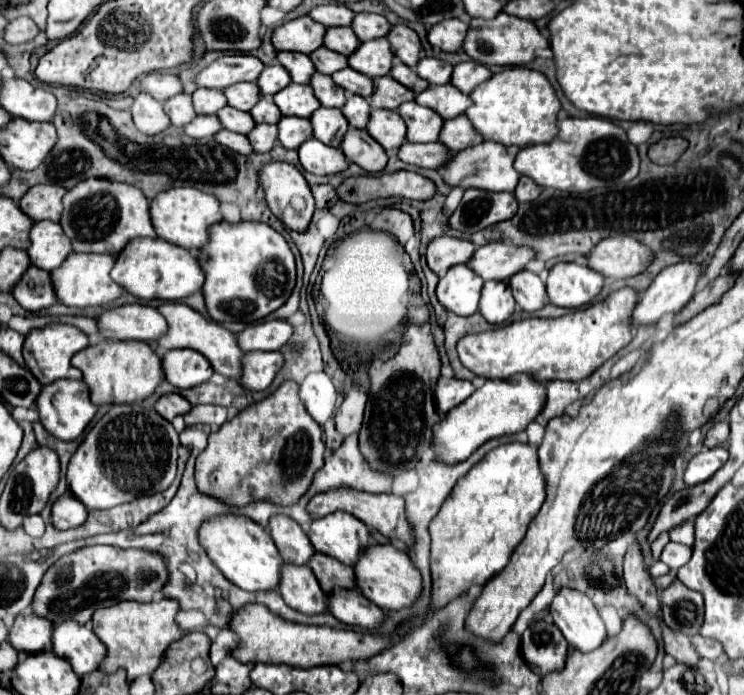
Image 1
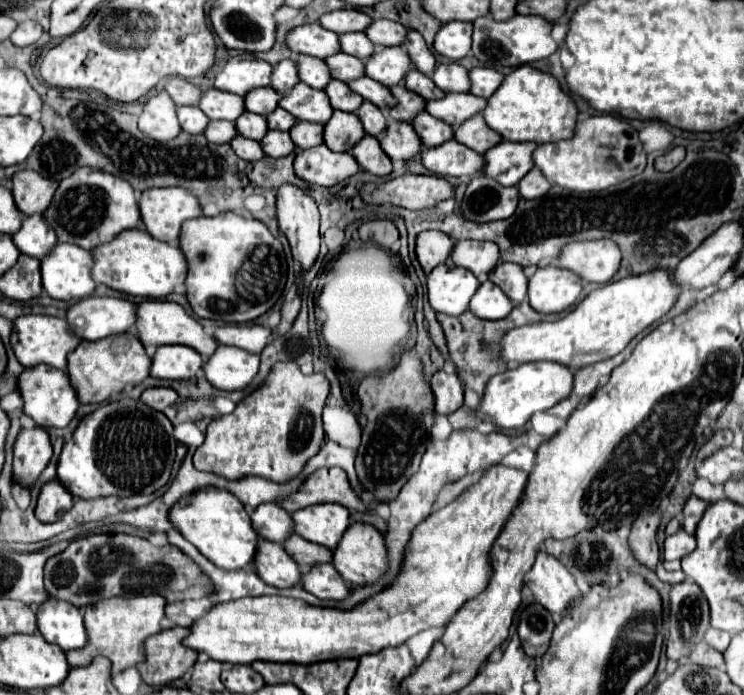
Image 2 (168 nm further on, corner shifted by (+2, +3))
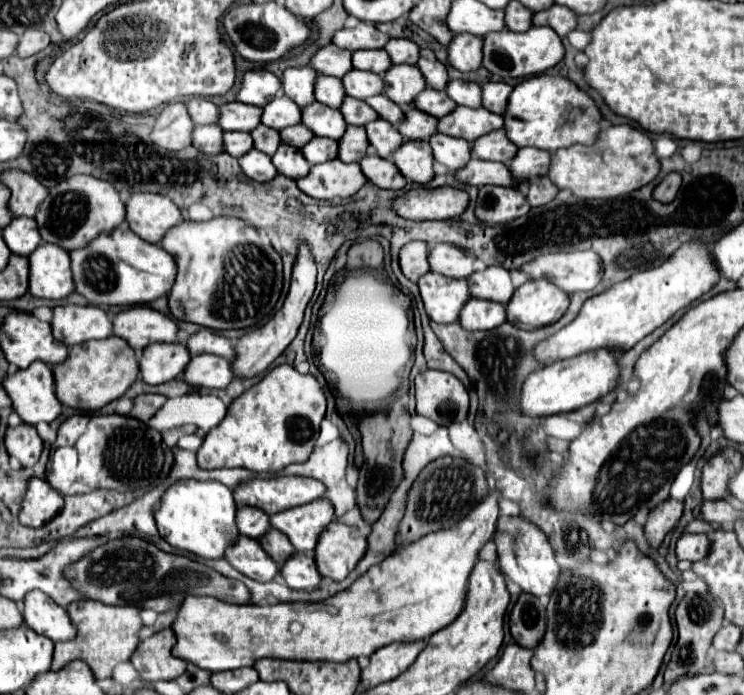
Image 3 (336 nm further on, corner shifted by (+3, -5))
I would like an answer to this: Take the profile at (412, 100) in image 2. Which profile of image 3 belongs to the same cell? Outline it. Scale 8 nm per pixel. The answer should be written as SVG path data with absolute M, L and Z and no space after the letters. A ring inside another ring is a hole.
M412 107L412 109L406 111L406 119L398 127L398 131L406 139L424 139L424 141L428 141L430 135L436 133L436 125L438 125L438 119L434 119L432 115L426 115L426 113Z

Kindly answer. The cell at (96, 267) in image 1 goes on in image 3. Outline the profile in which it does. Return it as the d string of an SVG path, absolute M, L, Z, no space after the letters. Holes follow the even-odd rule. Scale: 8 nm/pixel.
M48 243L38 245L30 261L30 293L42 299L64 299L74 291L70 255L62 247L50 247Z

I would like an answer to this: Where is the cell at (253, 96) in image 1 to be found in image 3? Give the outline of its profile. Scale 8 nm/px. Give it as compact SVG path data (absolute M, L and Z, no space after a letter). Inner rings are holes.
M286 95L274 97L266 107L262 115L262 123L280 131L290 125L298 125L302 121L302 109L292 101L286 99Z

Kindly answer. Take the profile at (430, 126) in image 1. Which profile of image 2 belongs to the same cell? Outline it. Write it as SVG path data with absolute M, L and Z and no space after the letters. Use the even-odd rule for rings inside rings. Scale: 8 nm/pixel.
M419 111L419 115L415 115L411 125L419 135L423 147L435 147L453 137L453 129L441 119L435 119L433 115L429 115L427 111Z

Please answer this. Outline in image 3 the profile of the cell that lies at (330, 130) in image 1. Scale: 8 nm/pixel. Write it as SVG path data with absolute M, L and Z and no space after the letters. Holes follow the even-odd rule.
M348 125L344 137L340 139L340 159L344 163L358 163L362 155L368 155L368 139L366 139L366 129L364 127L354 127Z

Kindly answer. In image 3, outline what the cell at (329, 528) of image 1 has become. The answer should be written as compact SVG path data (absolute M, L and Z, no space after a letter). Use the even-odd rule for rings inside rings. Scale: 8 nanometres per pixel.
M316 499L302 507L290 507L278 515L270 515L270 525L282 531L296 551L312 551L318 535L334 519L334 507L328 499Z

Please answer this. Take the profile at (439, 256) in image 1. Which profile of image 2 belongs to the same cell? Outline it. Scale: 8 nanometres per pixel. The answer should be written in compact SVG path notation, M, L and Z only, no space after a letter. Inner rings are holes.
M423 231L417 235L417 259L427 273L451 259L451 247L455 247L455 243L443 231Z

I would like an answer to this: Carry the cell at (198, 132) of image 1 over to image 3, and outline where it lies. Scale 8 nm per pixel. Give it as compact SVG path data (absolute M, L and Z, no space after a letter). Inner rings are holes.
M240 131L224 133L224 151L230 153L232 157L242 157L252 147L254 147L254 141L250 139L250 133L240 133Z

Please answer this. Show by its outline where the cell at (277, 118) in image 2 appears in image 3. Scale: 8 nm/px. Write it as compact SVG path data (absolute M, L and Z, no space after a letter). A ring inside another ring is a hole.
M298 123L298 125L292 125L292 127L282 129L280 131L280 137L282 137L282 143L302 149L314 137L314 133L308 127L304 127L302 123Z

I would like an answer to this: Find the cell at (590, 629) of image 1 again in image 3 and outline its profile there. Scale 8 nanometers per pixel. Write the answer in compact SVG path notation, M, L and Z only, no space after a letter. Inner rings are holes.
M500 517L496 525L494 543L498 547L498 565L504 577L514 581L522 587L522 591L528 591L536 597L550 595L558 581L560 567L554 559L552 547L548 543L548 537L542 533L542 529L522 517Z

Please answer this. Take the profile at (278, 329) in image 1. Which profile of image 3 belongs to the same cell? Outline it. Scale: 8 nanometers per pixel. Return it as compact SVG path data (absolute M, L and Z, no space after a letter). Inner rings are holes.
M202 329L194 335L188 337L186 341L186 347L192 355L196 353L212 353L212 355L222 355L226 357L228 361L234 359L234 345L230 339L218 335L218 333L212 333L210 329Z

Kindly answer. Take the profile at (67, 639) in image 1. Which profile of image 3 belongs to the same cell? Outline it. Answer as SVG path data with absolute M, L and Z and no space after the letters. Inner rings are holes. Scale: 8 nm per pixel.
M28 591L24 599L24 623L40 635L52 641L70 641L76 637L76 629L64 607L54 603L42 591Z

